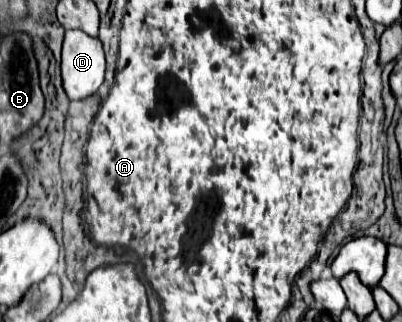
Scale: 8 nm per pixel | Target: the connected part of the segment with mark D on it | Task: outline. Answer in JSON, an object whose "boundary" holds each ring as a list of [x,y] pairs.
{"boundary":[[[66,31],[62,47],[62,81],[64,81],[64,91],[68,93],[70,99],[84,99],[94,95],[104,81],[104,67],[106,67],[104,51],[98,39],[88,37],[82,31]]]}

